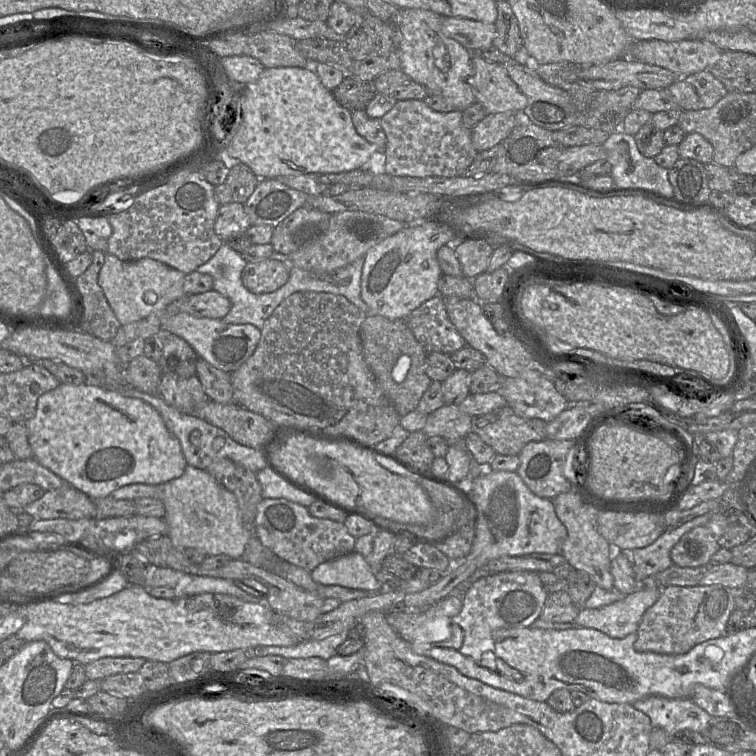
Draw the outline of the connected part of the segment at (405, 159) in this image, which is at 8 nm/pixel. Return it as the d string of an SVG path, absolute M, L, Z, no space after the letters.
M400 100L382 118L380 124L386 135L384 154L385 173L394 176L455 177L465 173L478 151L475 149L471 129L462 123L462 111L437 112L428 107L423 100Z

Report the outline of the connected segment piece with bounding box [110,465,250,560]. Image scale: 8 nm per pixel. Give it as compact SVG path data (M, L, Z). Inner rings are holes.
M187 465L184 473L173 480L161 484L129 484L110 495L117 500L154 498L165 506L164 520L167 535L175 547L195 548L206 556L224 554L231 559L241 559L249 541L249 531L245 528L235 495L222 486L204 470Z

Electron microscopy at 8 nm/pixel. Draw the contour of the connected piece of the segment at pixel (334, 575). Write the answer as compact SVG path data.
M356 551L321 563L310 574L315 582L323 585L369 592L379 592L382 585L366 558Z

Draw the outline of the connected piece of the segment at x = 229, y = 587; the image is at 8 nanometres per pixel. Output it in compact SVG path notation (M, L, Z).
M186 574L174 588L177 598L193 596L203 593L226 594L246 602L265 602L266 598L259 598L244 592L234 581Z

